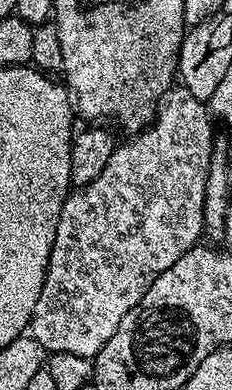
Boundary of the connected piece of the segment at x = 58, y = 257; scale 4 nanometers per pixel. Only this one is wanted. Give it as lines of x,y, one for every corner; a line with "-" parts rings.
171,89
159,105
156,120
151,122
145,130
135,133
131,137
134,138
131,142
126,142
123,146
122,143
115,145
108,164
104,164
104,172
100,172
100,176
96,176
96,180
92,180
92,184
67,194
64,208
60,208
56,236
52,240
52,252
44,276
44,288
40,288
40,300
36,300
36,312
28,327
33,338
50,354
72,352
72,356
84,356
93,360
100,352
100,348
104,348
104,344
108,344
108,340
112,340
112,332
116,332
116,328
120,328
120,320
124,320
124,316
128,316
128,312
132,312
132,308
136,308
136,304
140,304
144,292
148,292
148,288
152,288
152,280
156,280
156,276
160,276
160,272
168,272
168,268
172,268
172,264
176,264
176,260
180,260
180,256
184,256
184,252
199,245
204,234
204,198
208,184
208,168
216,141
214,124
216,125
216,122
207,103
196,100
196,96
192,96
192,92
187,90

